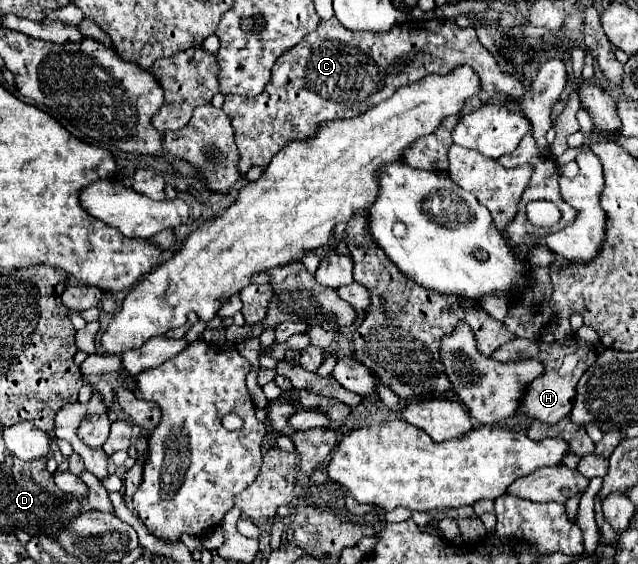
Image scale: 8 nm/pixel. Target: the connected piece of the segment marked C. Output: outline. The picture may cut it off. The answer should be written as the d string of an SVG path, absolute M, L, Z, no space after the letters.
M336 17L320 19L320 25L312 33L308 33L298 45L294 45L292 49L284 51L278 57L278 61L272 67L272 79L260 95L256 95L256 97L226 95L224 111L232 119L236 145L240 151L240 169L242 169L242 173L248 173L248 169L252 165L266 167L268 161L274 157L274 153L280 151L288 141L294 141L294 139L302 141L302 139L312 137L318 123L332 121L332 119L356 117L356 115L372 109L376 103L390 99L396 93L396 89L400 89L402 85L414 83L420 77L430 75L430 73L444 75L444 73L452 71L456 65L464 65L464 63L468 63L480 75L480 81L482 81L480 97L472 97L472 101L468 101L468 105L464 107L462 113L458 113L456 117L448 117L448 121L440 123L436 133L430 133L430 137L422 137L422 141L416 141L416 145L412 145L412 149L406 153L404 161L414 169L446 171L448 169L446 153L448 153L448 147L452 145L450 133L452 133L456 121L462 115L470 113L472 109L480 107L484 101L492 99L496 95L496 91L506 93L510 97L524 97L524 93L528 93L528 87L522 85L516 77L500 71L492 53L480 43L474 27L458 27L454 19L440 19L440 17L410 19L406 23L394 25L392 31L384 33L384 37L376 37L376 33L352 33L352 31L344 29L340 25L340 21L336 21Z

